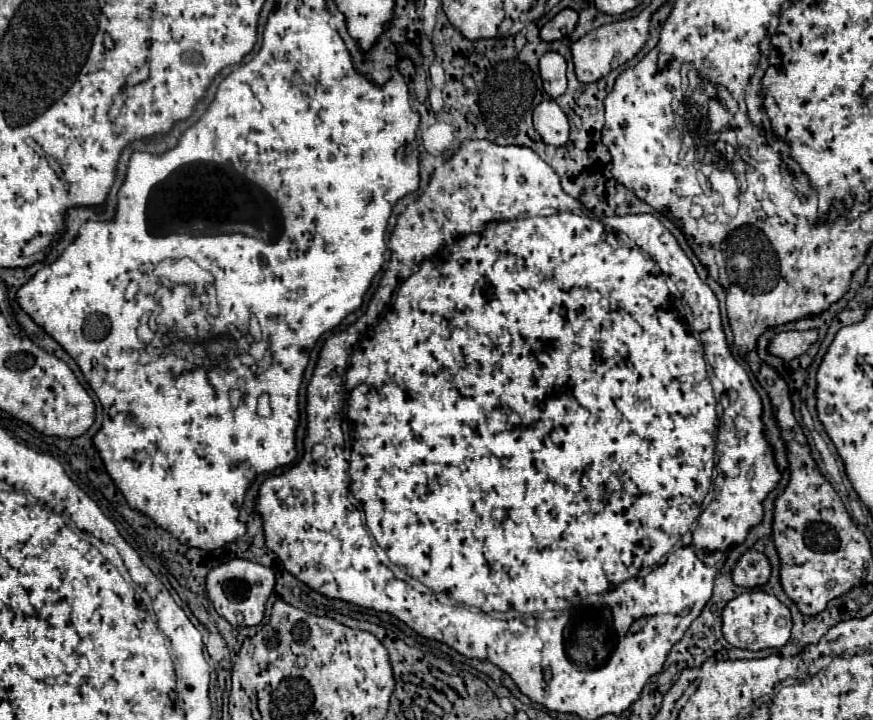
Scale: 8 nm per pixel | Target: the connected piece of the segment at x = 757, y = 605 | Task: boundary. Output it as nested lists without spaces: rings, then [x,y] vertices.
[[[748,591],[740,593],[736,599],[728,601],[722,613],[722,633],[726,641],[740,649],[762,651],[762,649],[780,649],[790,639],[792,629],[792,613],[790,609],[778,601],[778,597],[768,595],[764,591]]]

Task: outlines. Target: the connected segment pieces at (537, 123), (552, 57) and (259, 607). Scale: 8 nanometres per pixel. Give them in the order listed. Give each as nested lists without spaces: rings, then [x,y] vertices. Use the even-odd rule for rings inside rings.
[[[554,99],[542,101],[534,109],[534,127],[548,145],[564,145],[568,141],[568,117]]]
[[[556,51],[544,53],[540,57],[540,77],[550,97],[562,95],[566,91],[566,59]]]
[[[232,559],[228,563],[222,563],[216,569],[212,569],[206,577],[206,589],[208,589],[208,597],[214,605],[214,609],[218,611],[218,615],[222,615],[234,627],[238,627],[238,625],[252,627],[264,619],[266,601],[268,601],[270,593],[274,591],[274,585],[276,585],[276,579],[274,579],[272,569],[246,561],[246,559]],[[236,613],[244,615],[242,623],[236,619]]]

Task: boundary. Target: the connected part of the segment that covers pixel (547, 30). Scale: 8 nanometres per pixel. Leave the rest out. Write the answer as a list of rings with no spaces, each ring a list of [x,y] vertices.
[[[564,9],[556,17],[552,17],[540,31],[540,37],[544,41],[556,41],[568,37],[578,23],[578,13],[574,9]]]

